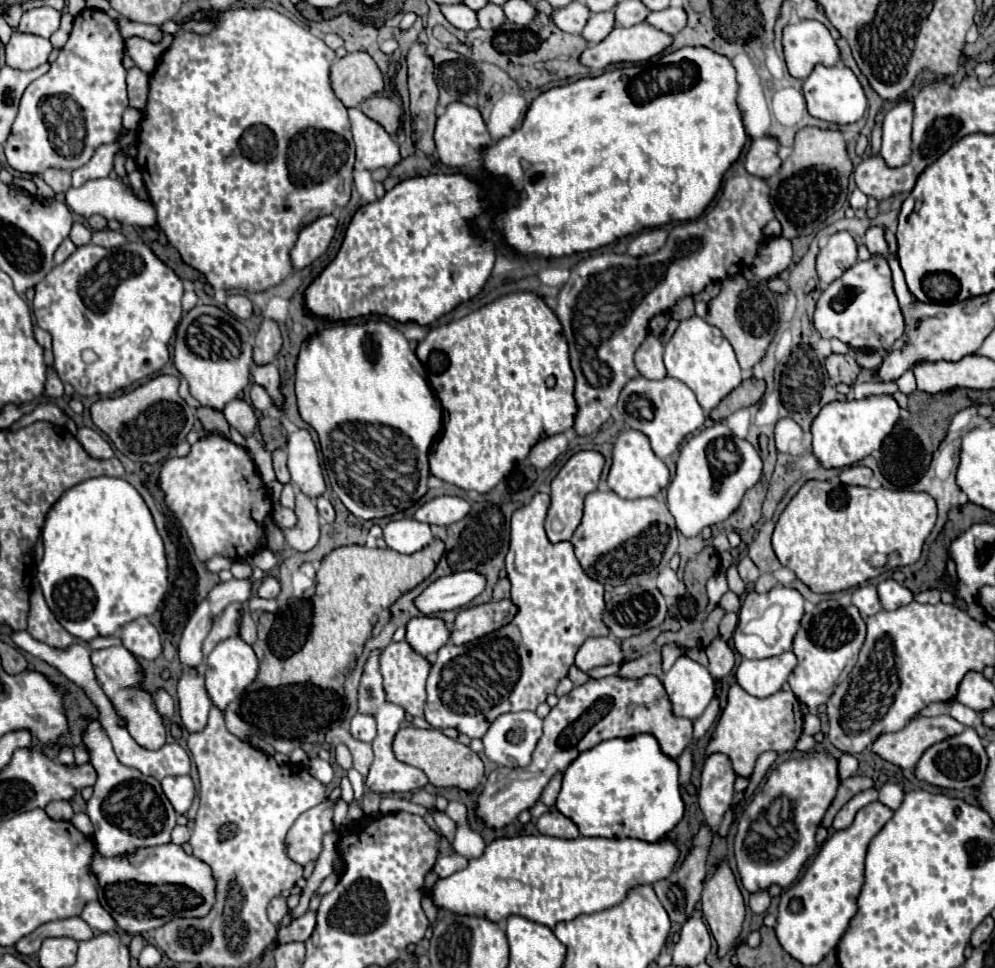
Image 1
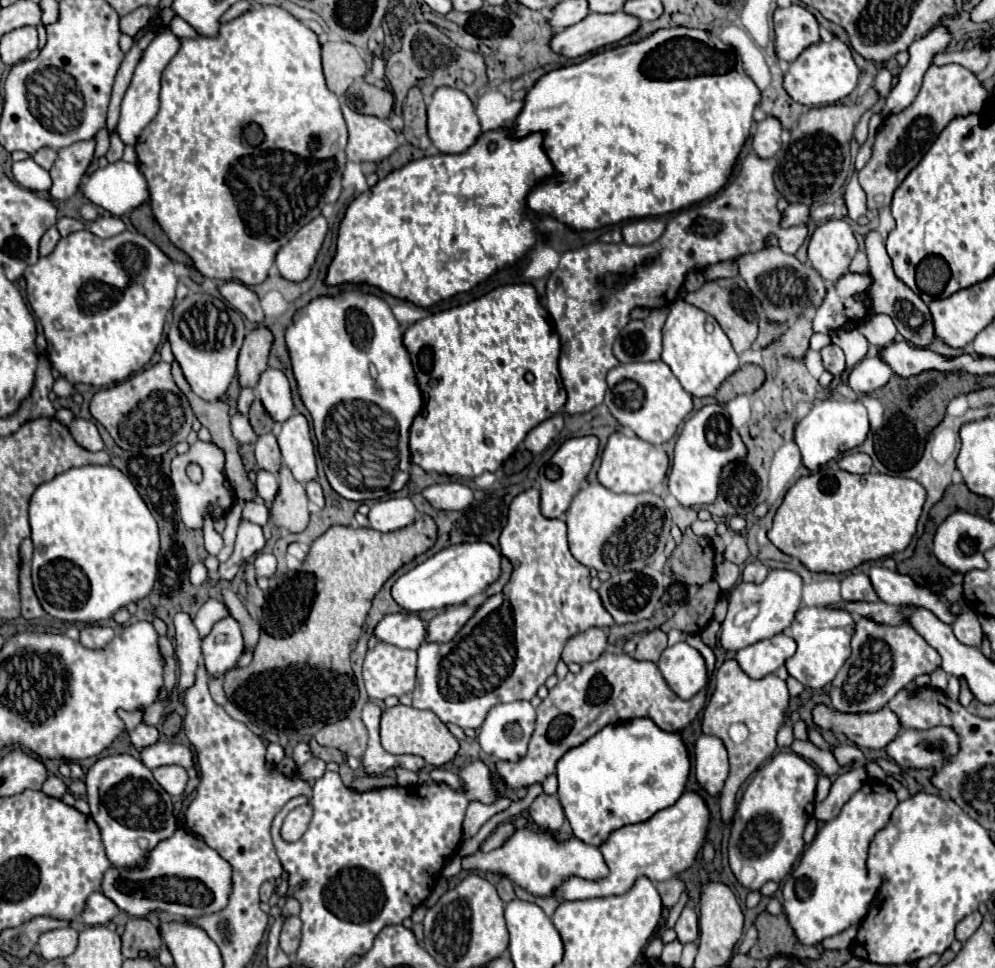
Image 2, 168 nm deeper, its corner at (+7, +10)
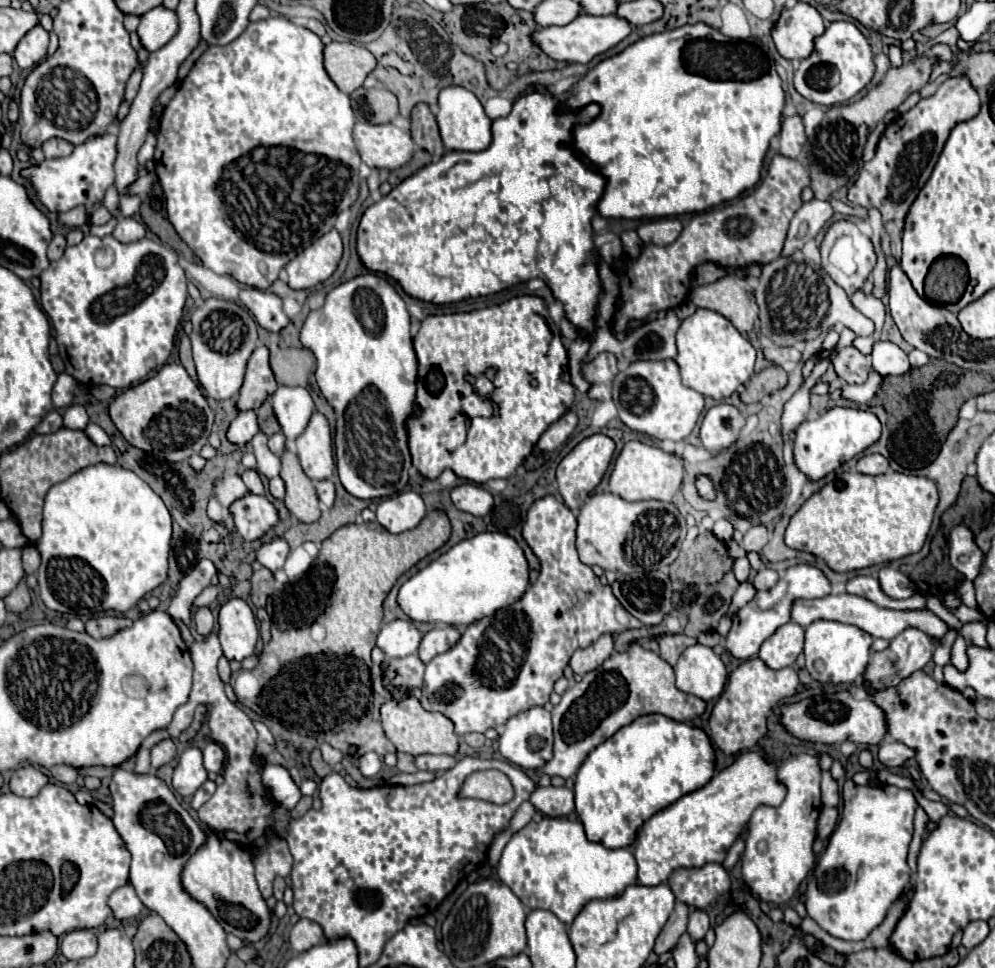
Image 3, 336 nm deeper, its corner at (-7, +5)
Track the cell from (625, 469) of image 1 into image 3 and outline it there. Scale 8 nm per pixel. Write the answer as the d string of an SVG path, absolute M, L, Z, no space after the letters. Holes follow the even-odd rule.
M632 440L626 442L620 456L614 462L614 470L610 474L610 490L624 500L664 500L670 502L674 494L680 490L684 466L682 460L674 454L662 452L656 446Z

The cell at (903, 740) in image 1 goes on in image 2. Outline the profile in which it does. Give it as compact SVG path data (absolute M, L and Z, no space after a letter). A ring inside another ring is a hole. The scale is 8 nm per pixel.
M818 703L812 709L812 721L820 729L844 733L854 745L868 749L884 749L900 731L900 721L888 707L876 713L836 713Z

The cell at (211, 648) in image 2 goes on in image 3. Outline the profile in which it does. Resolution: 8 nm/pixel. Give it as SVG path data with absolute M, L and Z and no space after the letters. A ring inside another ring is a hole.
M240 598L228 600L220 608L218 624L220 624L218 630L220 644L228 660L242 662L244 658L254 654L258 641L258 626L250 606L244 600Z

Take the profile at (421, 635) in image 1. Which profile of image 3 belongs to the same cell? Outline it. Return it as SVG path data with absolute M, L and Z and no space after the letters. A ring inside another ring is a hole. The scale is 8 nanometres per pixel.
M394 620L378 634L378 646L388 658L418 654L422 632L410 620Z

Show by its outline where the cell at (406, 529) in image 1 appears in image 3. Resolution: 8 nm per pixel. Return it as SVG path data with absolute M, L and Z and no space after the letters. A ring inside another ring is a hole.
M416 492L394 494L392 498L382 500L376 510L378 524L382 524L392 534L416 528L424 516L426 516L426 506L420 494Z

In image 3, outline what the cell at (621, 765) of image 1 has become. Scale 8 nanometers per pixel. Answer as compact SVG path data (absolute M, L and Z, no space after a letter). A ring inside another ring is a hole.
M648 714L620 728L614 736L596 746L586 756L586 760L576 772L574 782L576 814L584 824L588 840L600 842L612 850L628 848L634 842L638 826L642 826L650 816L664 810L682 796L704 788L712 776L714 776L714 750L704 730L684 722L674 722L662 714Z

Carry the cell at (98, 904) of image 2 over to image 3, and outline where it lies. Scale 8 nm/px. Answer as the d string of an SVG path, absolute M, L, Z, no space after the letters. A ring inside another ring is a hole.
M130 884L118 888L110 898L108 898L108 906L112 908L112 916L116 920L130 920L136 918L142 910L142 902L136 896L134 888Z

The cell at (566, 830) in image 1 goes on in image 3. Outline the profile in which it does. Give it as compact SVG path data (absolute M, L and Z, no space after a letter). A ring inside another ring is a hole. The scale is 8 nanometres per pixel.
M566 786L554 788L536 788L530 796L530 802L536 810L540 810L548 818L566 818L574 812L574 794Z

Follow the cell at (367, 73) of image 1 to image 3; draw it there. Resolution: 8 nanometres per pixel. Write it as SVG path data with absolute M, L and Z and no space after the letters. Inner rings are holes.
M332 42L324 48L324 66L334 84L352 94L360 88L370 72L376 68L376 58L364 48L350 42Z

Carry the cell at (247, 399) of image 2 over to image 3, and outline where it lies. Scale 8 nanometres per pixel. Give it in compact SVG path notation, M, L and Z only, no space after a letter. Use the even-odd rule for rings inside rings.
M246 410L246 412L240 412L236 416L236 420L230 424L228 428L228 440L232 444L238 444L238 446L244 446L252 440L252 436L258 432L258 416L254 410Z

